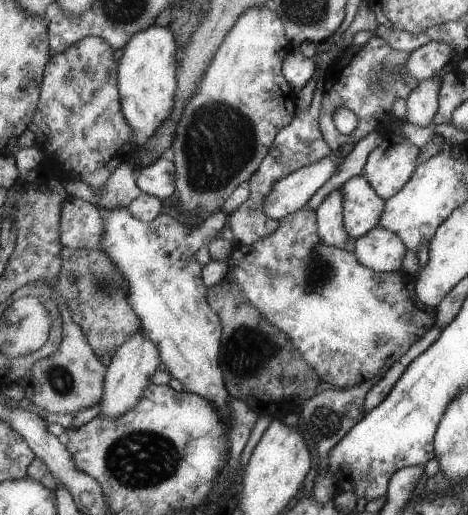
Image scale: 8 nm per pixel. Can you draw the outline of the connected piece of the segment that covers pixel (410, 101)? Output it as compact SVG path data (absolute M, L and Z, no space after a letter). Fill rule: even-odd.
M421 80L413 83L413 89L406 97L407 115L406 123L425 128L433 122L438 113L440 82L439 80Z

